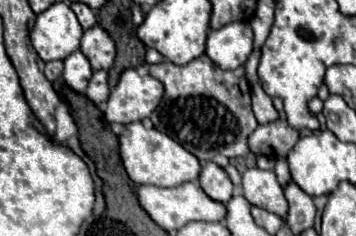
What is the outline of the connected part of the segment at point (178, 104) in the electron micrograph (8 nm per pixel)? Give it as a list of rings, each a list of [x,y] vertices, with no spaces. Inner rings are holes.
[[[200,55],[182,67],[170,61],[150,65],[150,75],[166,89],[160,107],[150,117],[158,131],[180,143],[202,165],[214,161],[216,155],[232,159],[246,157],[250,153],[248,135],[258,127],[258,121],[252,113],[250,87],[244,67],[238,67],[236,71],[222,71],[208,55]],[[212,99],[216,103],[212,103]]]

